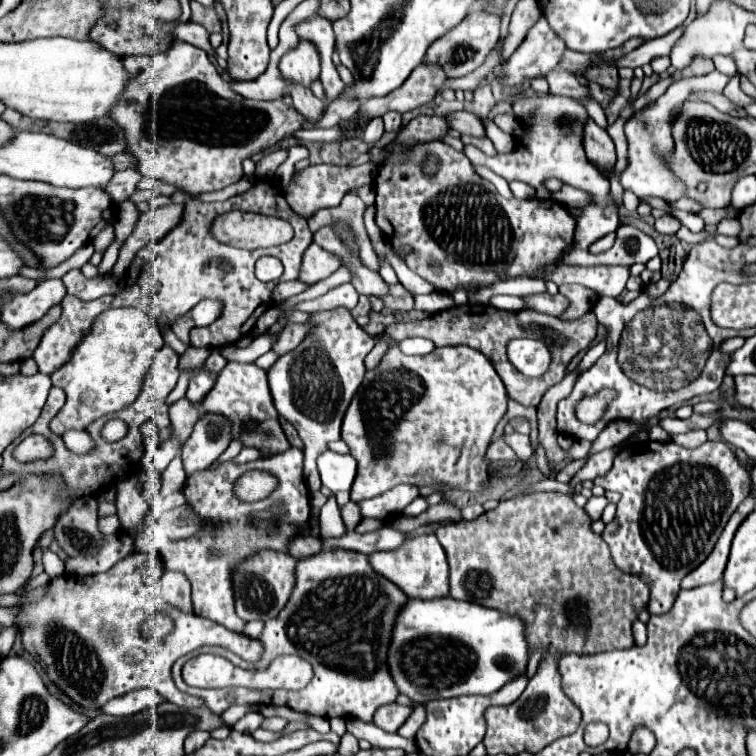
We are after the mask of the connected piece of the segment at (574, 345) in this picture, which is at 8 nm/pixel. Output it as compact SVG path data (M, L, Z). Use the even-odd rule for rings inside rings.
M463 304L463 306L455 306L449 310L441 310L437 314L431 314L423 320L415 320L415 322L393 322L385 328L385 336L391 340L403 340L409 336L423 336L429 338L435 346L471 346L475 350L481 350L483 354L487 354L493 360L493 366L497 370L497 374L501 376L507 394L511 400L523 404L523 406L539 406L543 394L557 382L563 380L563 376L567 374L567 364L571 362L571 358L585 350L595 334L597 334L597 318L593 312L587 312L587 316L573 320L573 322L563 322L555 316L549 314L541 314L541 312L531 312L531 310L517 310L517 312L507 312L507 310L497 310L489 304ZM513 338L533 338L539 342L545 342L549 346L551 352L551 364L549 364L549 372L545 372L541 378L535 378L533 386L527 386L527 378L515 370L515 366L509 362L507 358L507 344Z

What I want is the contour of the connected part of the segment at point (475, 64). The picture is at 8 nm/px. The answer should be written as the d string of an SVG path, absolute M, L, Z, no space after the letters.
M481 8L469 10L469 14L455 28L451 28L445 36L435 40L427 48L425 64L439 66L445 72L447 78L459 78L459 76L465 76L465 74L473 72L475 68L479 68L485 62L487 54L495 48L495 44L499 40L499 26L501 26L501 16L499 14L485 12Z

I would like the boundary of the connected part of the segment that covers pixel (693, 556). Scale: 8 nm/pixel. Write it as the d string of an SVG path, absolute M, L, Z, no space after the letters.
M627 442L619 448L613 468L605 476L597 476L593 482L605 490L615 490L621 494L615 518L605 524L601 538L611 550L615 566L627 574L645 576L651 588L651 600L647 610L651 614L663 614L671 610L679 594L681 580L695 570L711 554L717 538L721 536L727 520L737 510L737 506L747 498L751 486L751 470L741 462L725 442L705 442L699 448L683 448L675 442Z

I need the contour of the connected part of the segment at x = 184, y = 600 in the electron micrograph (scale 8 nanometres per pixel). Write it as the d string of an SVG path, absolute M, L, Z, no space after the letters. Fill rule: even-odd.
M171 570L163 572L163 600L167 604L177 606L185 614L193 614L191 586L185 582L185 576L179 572Z

